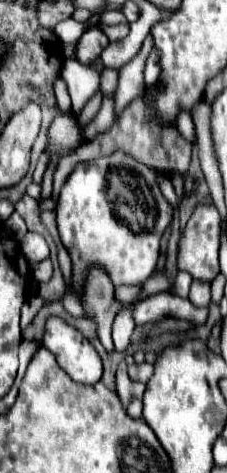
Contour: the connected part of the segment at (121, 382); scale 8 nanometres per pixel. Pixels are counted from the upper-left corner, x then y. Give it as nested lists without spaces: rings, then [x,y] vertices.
[[[122,361],[116,371],[116,392],[124,406],[132,397],[142,398],[146,389],[146,384],[129,379],[127,368],[126,362]]]

